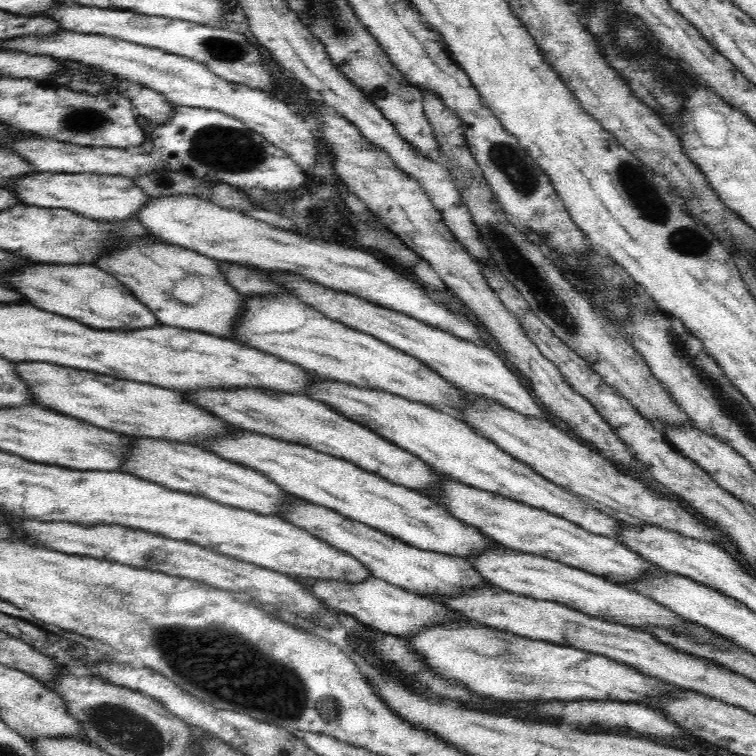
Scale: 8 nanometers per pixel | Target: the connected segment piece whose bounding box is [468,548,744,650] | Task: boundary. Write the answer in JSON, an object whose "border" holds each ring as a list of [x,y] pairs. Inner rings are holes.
{"border":[[[490,549],[484,555],[475,557],[468,562],[471,562],[493,586],[516,596],[556,602],[556,604],[563,604],[570,610],[577,610],[586,616],[600,618],[606,622],[621,624],[639,631],[645,630],[650,633],[650,628],[669,630],[673,636],[689,638],[693,644],[698,646],[715,646],[715,648],[733,646],[737,650],[744,649],[730,637],[709,629],[708,626],[680,617],[678,613],[668,609],[664,604],[636,591],[636,589],[615,585],[605,578],[588,574],[584,570],[536,557],[536,555],[512,550]]]}

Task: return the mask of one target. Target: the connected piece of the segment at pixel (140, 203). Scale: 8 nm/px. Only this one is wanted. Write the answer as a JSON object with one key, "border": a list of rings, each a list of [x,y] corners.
{"border":[[[34,172],[32,176],[18,178],[10,188],[26,205],[38,208],[64,209],[77,216],[100,222],[126,221],[136,217],[140,208],[148,206],[150,195],[129,178],[98,176],[97,174],[48,174]]]}

